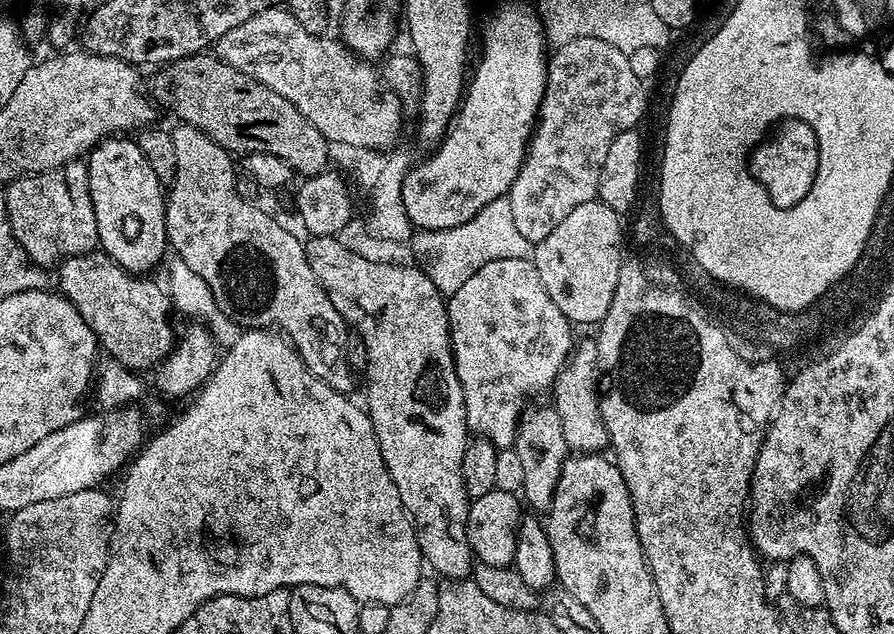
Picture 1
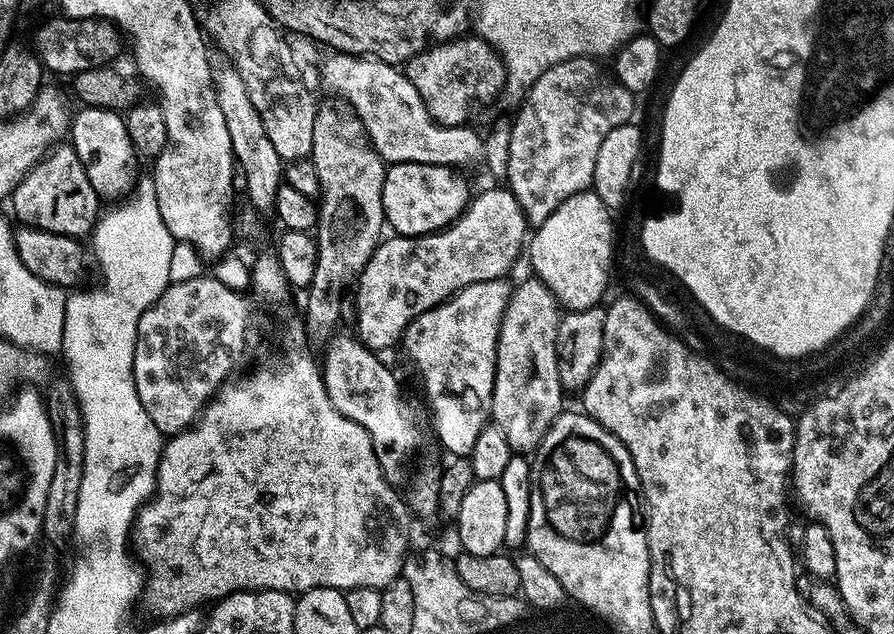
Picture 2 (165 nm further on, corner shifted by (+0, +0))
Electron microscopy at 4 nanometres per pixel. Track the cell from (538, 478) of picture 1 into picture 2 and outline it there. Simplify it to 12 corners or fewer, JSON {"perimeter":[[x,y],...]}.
{"perimeter":[[541,280],[511,289],[491,419],[520,454],[566,408],[562,305]]}

